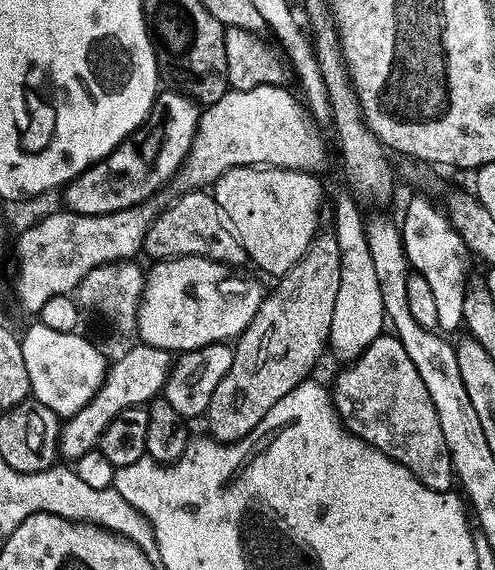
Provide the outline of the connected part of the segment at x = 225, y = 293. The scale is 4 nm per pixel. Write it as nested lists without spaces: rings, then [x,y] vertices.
[[[183,254],[176,258],[163,258],[153,263],[154,267],[148,270],[145,275],[146,286],[142,289],[142,302],[138,305],[138,316],[136,319],[136,325],[138,325],[138,334],[143,343],[147,346],[155,346],[156,348],[164,348],[171,352],[185,352],[187,350],[195,350],[201,346],[207,346],[213,342],[229,343],[231,340],[237,339],[240,334],[245,332],[248,328],[249,322],[254,316],[256,316],[257,309],[260,308],[261,302],[264,297],[264,289],[253,278],[252,275],[238,274],[239,272],[233,266],[227,266],[224,262],[213,262],[211,258],[201,258],[195,254]]]

